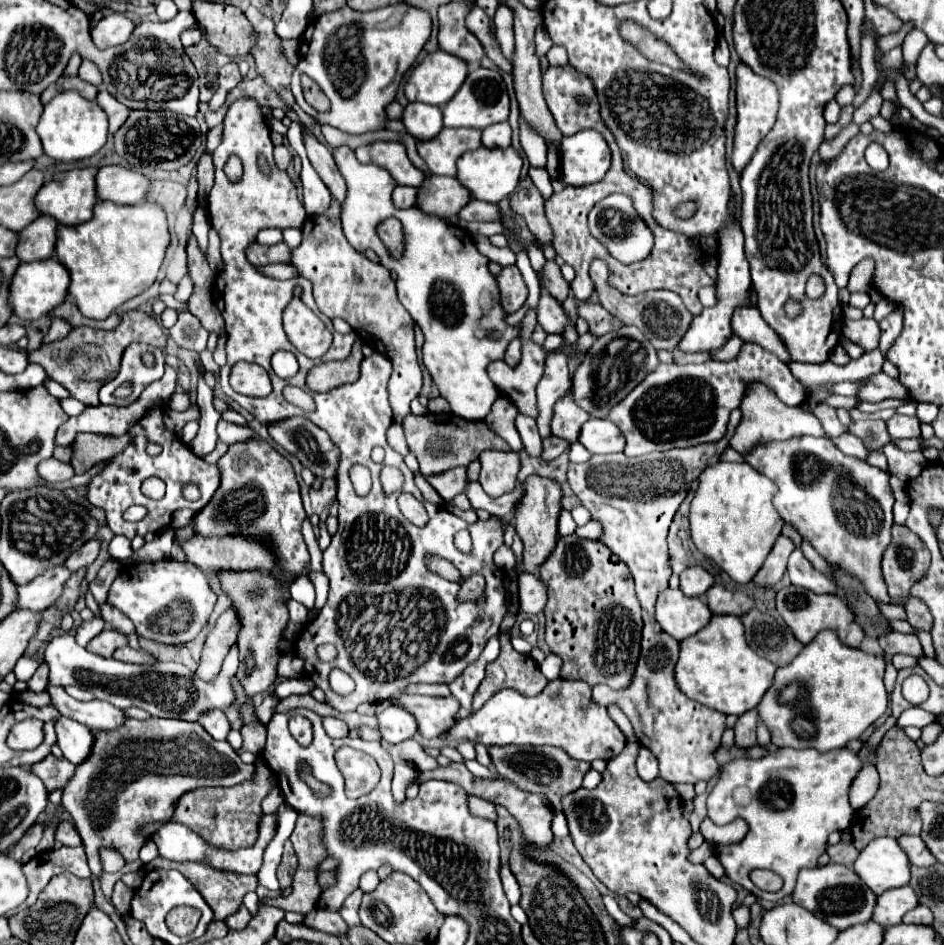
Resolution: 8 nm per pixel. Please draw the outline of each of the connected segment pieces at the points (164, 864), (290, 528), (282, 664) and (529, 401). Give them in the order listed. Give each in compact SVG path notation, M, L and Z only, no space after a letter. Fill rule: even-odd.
M159 856L145 867L147 871L155 868L181 871L193 883L193 887L203 895L207 905L213 909L215 919L225 919L227 915L235 913L243 903L245 893L257 889L257 877L227 875L203 869L201 863L169 861Z
M255 437L247 439L245 443L231 445L229 451L219 459L217 467L221 471L221 485L211 501L197 515L193 515L193 533L201 537L239 535L259 541L271 549L281 571L287 571L293 577L301 575L301 571L309 565L309 551L301 537L305 511L293 465L267 441Z
M291 651L287 655L279 657L279 665L277 665L277 675L283 679L297 679L303 675L303 661L293 655Z
M529 311L521 323L523 323L523 327L525 327L525 331L523 331L523 335L521 335L521 343L523 343L523 357L521 357L521 363L519 363L517 367L509 367L505 361L497 361L497 363L491 363L491 365L487 367L487 371L489 371L491 381L499 387L501 395L509 397L509 399L517 405L519 413L537 417L535 387L537 387L537 383L539 383L539 379L541 379L541 375L543 375L543 367L545 367L545 357L547 357L547 353L545 353L539 345L535 345L535 343L531 341L531 337L529 337L531 331L533 331L533 327L535 327L535 323L537 323L535 311Z

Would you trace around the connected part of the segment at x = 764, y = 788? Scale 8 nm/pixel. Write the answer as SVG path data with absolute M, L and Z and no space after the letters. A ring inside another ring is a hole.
M845 747L827 751L827 753L821 753L817 749L779 749L779 751L771 751L763 759L735 761L735 763L727 763L727 767L721 767L721 779L717 781L715 789L711 791L707 799L707 815L715 825L727 825L727 823L733 823L735 819L743 819L749 825L749 831L743 841L731 843L731 845L715 845L715 857L723 865L725 875L733 883L743 885L753 895L763 897L767 901L781 901L783 897L791 895L797 873L805 867L813 869L819 857L825 853L829 833L849 827L853 807L849 805L847 793L859 769L861 769L861 761L857 753ZM753 869L769 869L777 873L783 879L783 883L787 879L787 889L781 887L775 893L757 889L749 879L749 873Z

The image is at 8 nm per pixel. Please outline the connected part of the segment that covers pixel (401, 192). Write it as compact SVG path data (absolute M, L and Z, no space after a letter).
M395 187L395 191L393 191L395 207L413 207L415 205L415 197L417 197L417 189L415 187Z

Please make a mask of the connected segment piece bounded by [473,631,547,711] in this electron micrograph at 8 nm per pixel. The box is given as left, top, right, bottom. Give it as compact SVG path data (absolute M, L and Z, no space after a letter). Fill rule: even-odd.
M509 631L499 633L499 643L501 643L501 653L495 661L487 663L485 667L485 679L481 681L475 697L473 697L473 709L481 709L487 699L491 699L497 691L501 689L515 689L525 697L533 697L543 691L547 685L547 679L541 675L537 663L527 657L517 653L511 647L511 635Z

